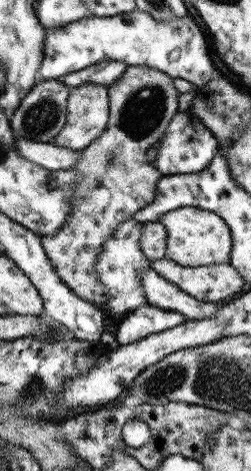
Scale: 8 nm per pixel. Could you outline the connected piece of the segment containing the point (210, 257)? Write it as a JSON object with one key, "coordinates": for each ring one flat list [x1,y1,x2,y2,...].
{"coordinates":[[180,207,168,211,159,220,166,228,166,259,185,267,226,263,232,250,229,226,215,212,198,207]]}

